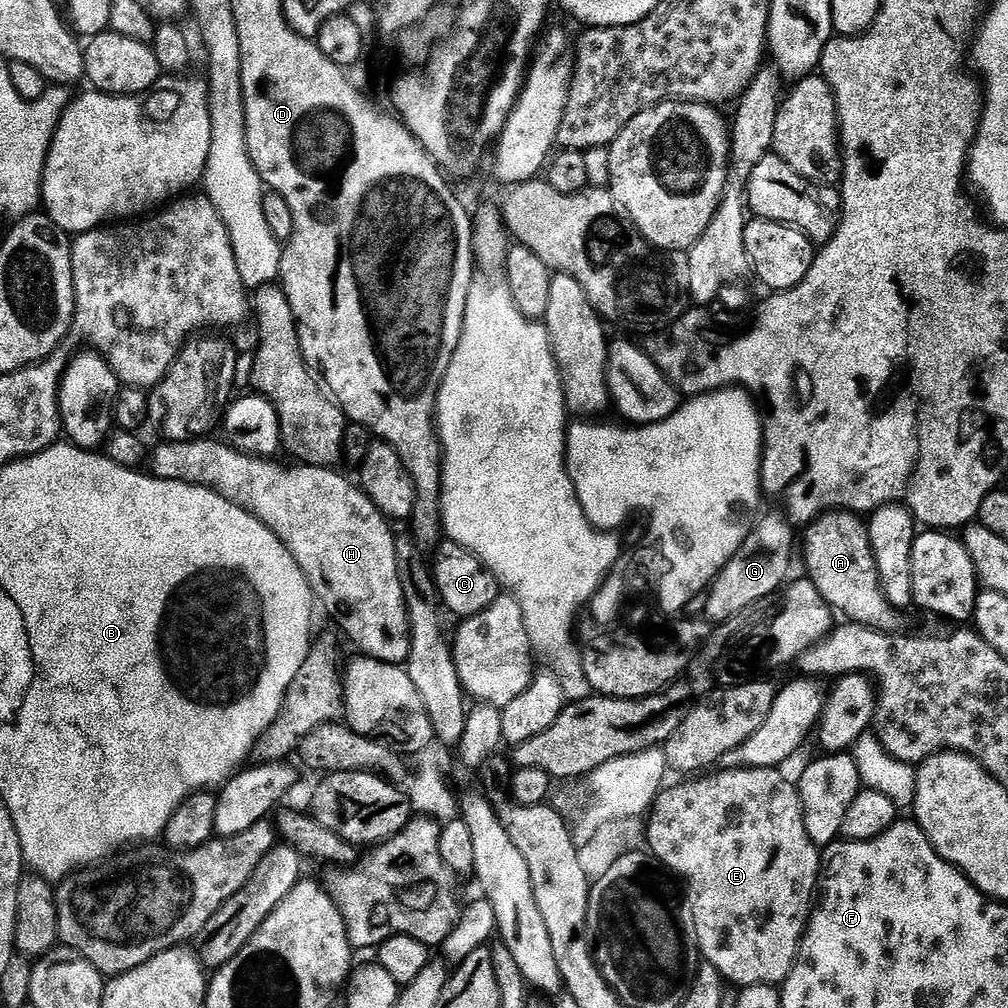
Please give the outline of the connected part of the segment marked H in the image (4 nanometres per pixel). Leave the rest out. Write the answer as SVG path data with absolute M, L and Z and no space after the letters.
M205 438L202 440L187 440L186 442L160 442L150 462L151 475L157 476L159 480L169 480L170 482L186 482L187 484L201 484L203 488L210 488L217 492L222 498L226 498L230 502L234 502L240 508L246 508L252 515L257 516L273 534L281 540L290 550L290 554L294 558L294 562L298 562L298 566L302 570L302 574L306 574L308 585L312 587L315 599L320 600L328 607L330 615L336 619L336 624L352 638L352 644L357 649L357 653L369 656L372 660L381 660L387 664L403 665L410 654L410 646L412 645L412 627L410 626L410 618L408 617L408 597L404 595L404 578L402 575L402 556L396 553L396 540L392 537L393 525L385 518L385 516L377 510L374 502L370 502L368 495L364 493L355 483L352 484L344 476L339 476L336 470L332 468L315 468L313 464L293 463L293 468L287 468L284 464L279 464L279 459L265 458L263 456L250 456L246 452L240 452L227 442L219 444L216 438Z

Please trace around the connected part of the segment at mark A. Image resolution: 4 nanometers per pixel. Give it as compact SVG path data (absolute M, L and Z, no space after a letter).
M833 510L816 517L802 536L807 579L820 588L833 613L840 612L853 624L881 630L895 629L897 609L880 589L877 560L872 556L867 523L855 512Z

